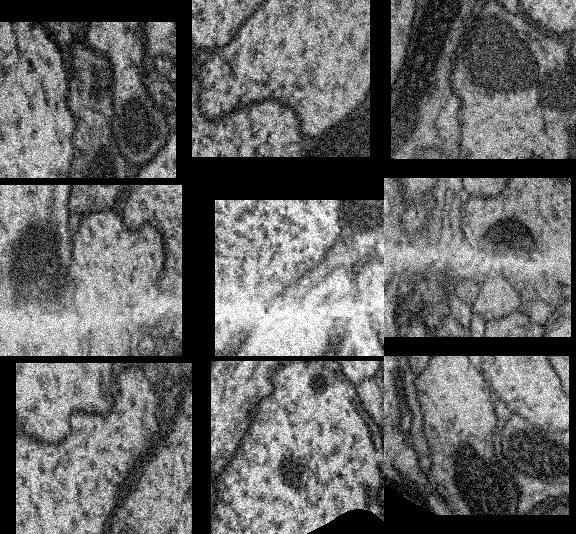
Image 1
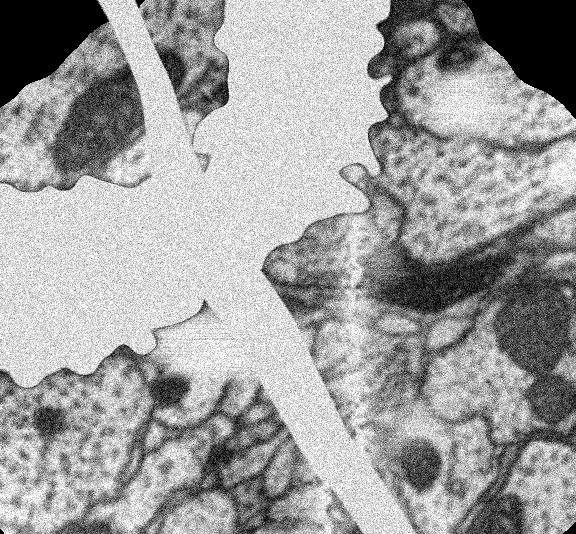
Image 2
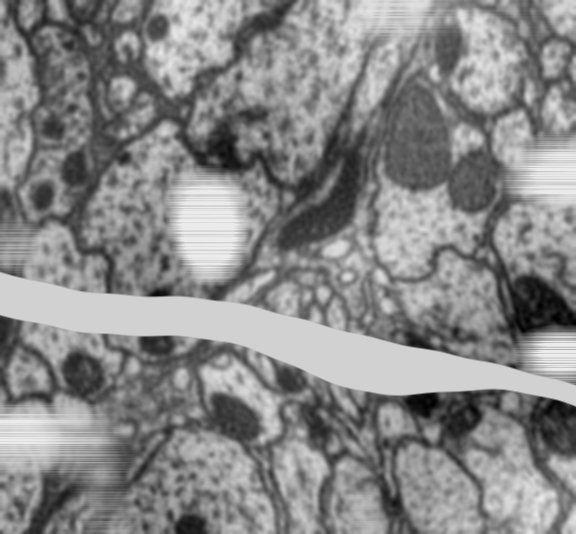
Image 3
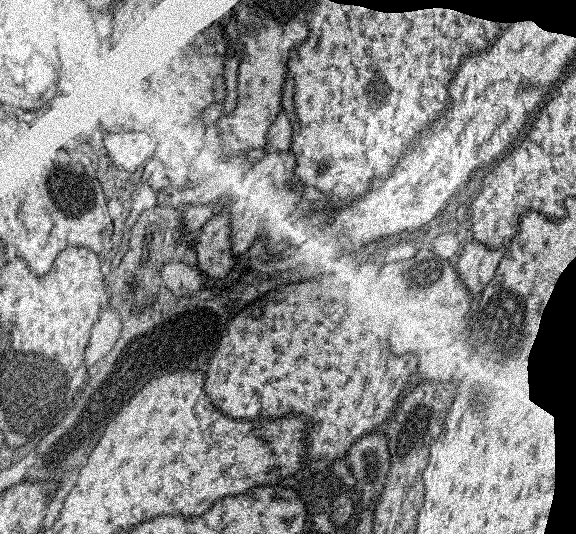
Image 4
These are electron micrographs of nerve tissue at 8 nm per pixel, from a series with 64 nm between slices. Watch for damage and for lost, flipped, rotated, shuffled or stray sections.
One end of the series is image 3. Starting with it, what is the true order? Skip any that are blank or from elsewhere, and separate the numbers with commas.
3, 2, 4, 1

